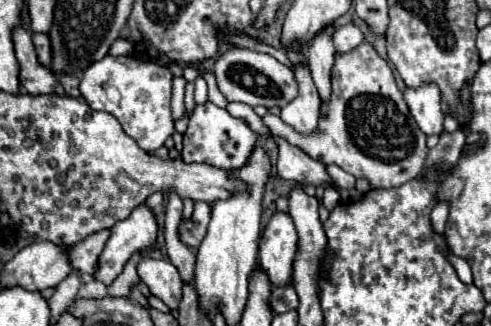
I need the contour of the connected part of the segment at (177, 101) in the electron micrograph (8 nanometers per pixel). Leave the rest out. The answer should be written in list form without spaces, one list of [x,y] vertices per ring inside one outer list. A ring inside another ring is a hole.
[[[176,77],[174,79],[174,89],[172,89],[172,105],[170,105],[174,121],[182,119],[182,115],[184,115],[184,87],[186,87],[186,79]]]

